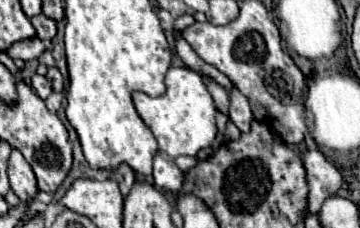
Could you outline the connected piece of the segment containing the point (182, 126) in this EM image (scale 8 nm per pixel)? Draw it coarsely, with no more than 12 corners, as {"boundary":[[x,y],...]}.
{"boundary":[[170,67],[166,93],[132,93],[138,115],[170,159],[216,137],[204,79]]}

